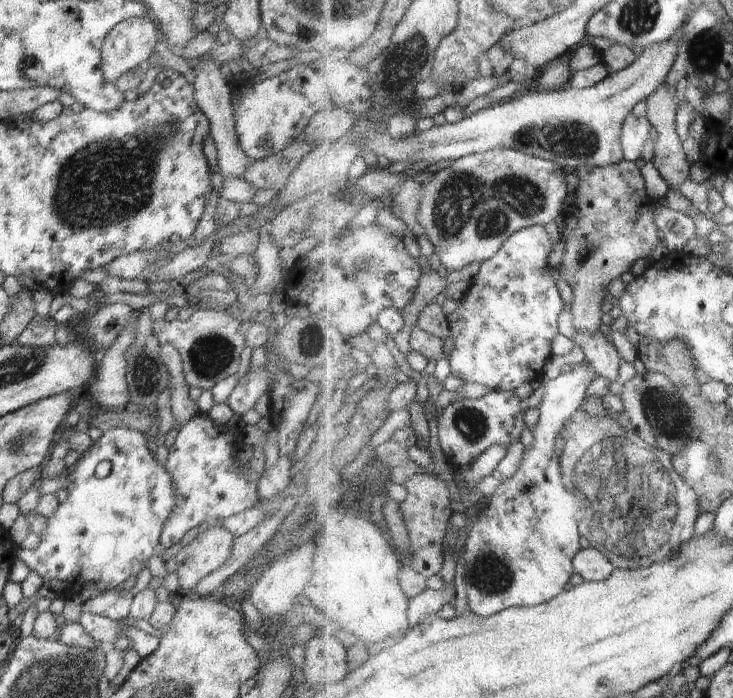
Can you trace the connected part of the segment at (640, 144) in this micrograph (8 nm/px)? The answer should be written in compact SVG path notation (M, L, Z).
M630 114L627 117L623 125L622 145L628 161L636 162L643 158L653 128L648 116L638 118L638 116Z

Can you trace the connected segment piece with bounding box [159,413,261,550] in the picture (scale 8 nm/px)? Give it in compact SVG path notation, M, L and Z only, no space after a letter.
M197 414L184 424L176 436L176 442L168 449L166 471L172 476L178 504L164 524L159 543L164 549L179 543L186 532L202 527L205 519L234 516L254 507L259 502L258 472L238 463L238 452L247 443L240 427L215 424L208 415Z

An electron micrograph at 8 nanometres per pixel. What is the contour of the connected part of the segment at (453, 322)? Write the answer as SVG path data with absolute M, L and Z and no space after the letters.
M535 225L513 235L499 255L482 264L460 306L449 315L451 332L456 339L455 349L450 354L453 376L466 383L485 385L491 391L514 391L543 379L544 366L552 358L553 343L559 336L560 316L569 308L550 267L555 242L547 226Z

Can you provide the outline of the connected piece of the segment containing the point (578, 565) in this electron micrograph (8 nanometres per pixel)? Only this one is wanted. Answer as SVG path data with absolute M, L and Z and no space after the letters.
M593 547L582 550L574 560L575 572L585 581L608 580L615 574L616 566L610 558L599 549Z

